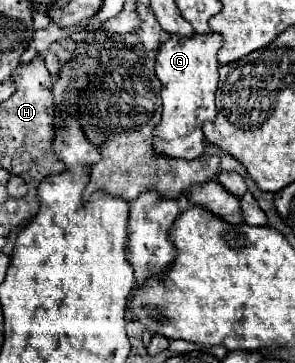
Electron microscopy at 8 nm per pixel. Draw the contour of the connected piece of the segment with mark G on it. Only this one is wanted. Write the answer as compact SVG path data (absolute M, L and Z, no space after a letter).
M194 33L190 39L182 39L180 35L170 35L168 41L162 43L156 55L156 77L162 83L162 121L154 129L154 149L168 157L194 159L204 153L204 121L212 121L216 117L214 95L218 89L218 59L216 53L222 47L222 35L218 33Z

